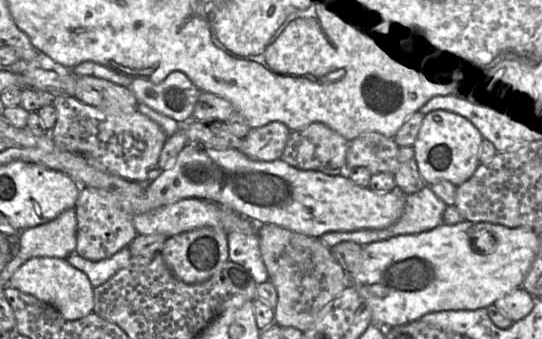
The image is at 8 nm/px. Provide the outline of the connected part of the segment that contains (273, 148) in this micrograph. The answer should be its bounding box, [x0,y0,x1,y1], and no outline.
[239,122,290,161]

